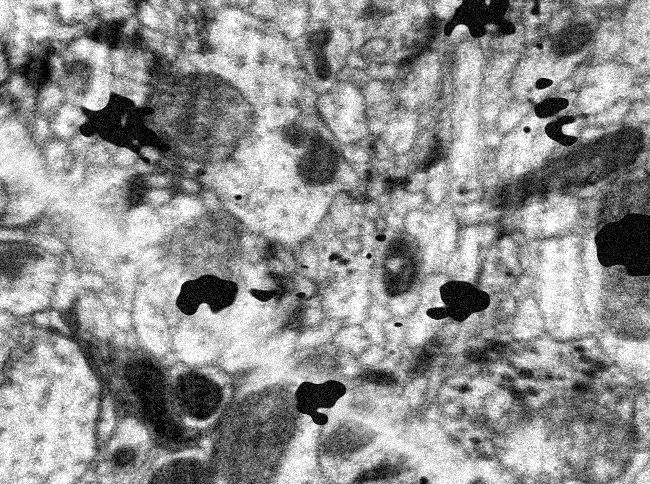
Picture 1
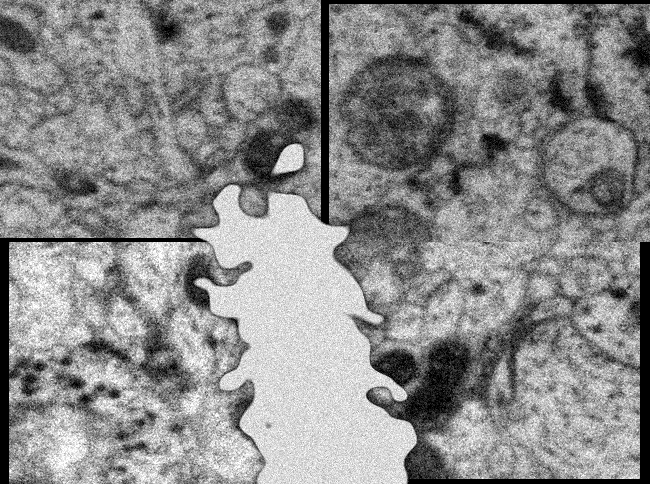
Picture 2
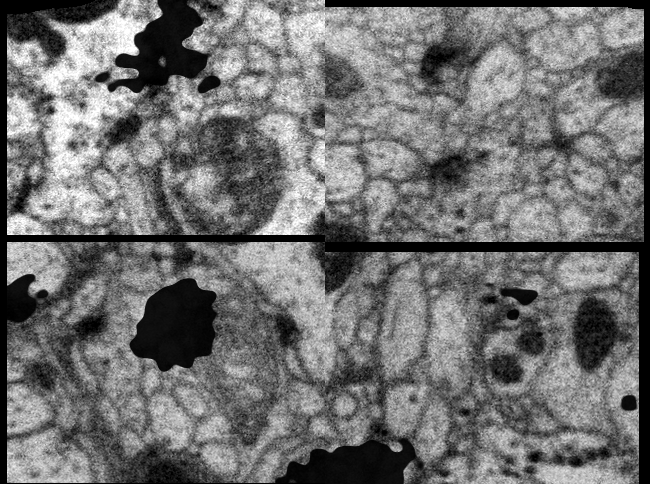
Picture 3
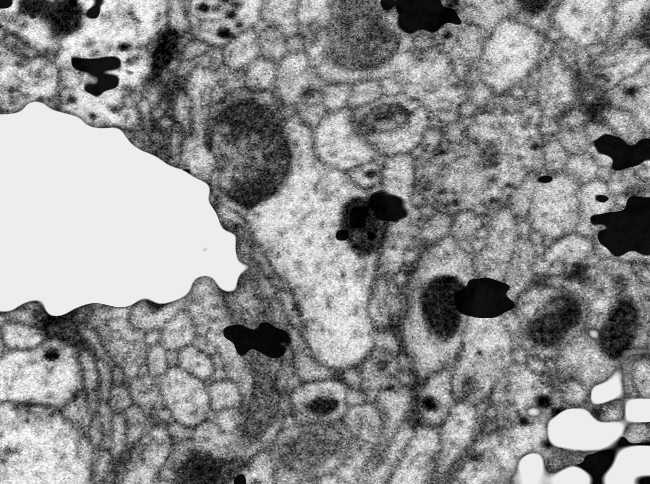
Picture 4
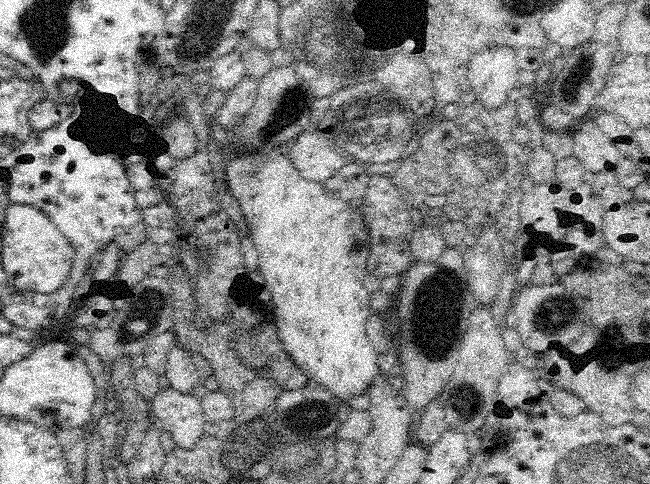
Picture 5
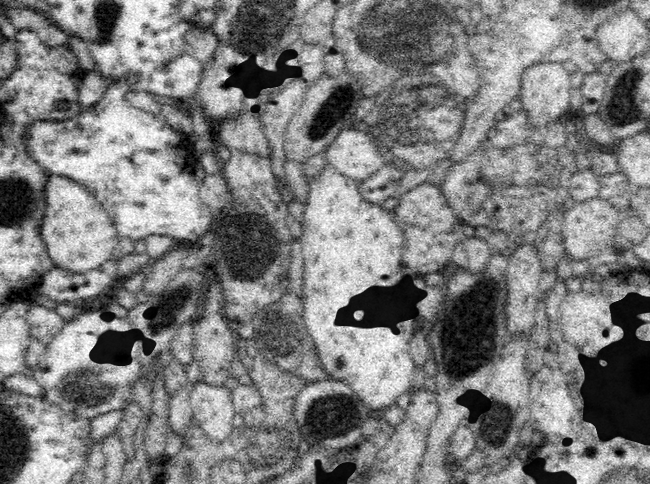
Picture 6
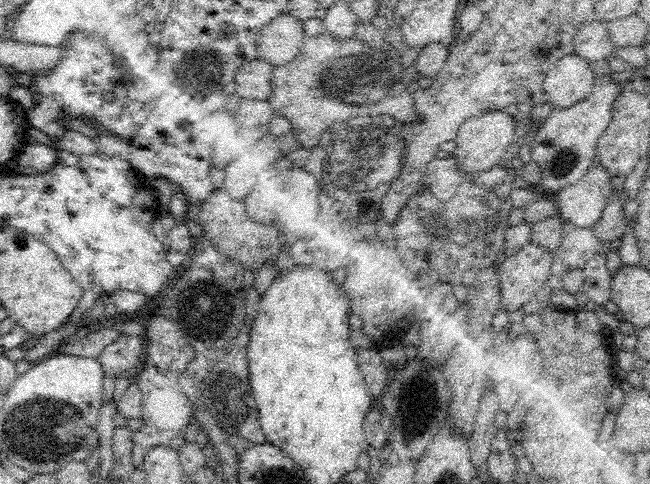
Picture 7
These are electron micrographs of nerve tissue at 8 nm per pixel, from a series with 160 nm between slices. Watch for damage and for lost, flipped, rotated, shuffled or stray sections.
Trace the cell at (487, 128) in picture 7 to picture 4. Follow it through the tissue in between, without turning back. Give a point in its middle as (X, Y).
(512, 55)

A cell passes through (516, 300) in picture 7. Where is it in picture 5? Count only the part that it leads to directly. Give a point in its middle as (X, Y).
(546, 212)

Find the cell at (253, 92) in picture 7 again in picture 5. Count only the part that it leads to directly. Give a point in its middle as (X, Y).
(263, 27)

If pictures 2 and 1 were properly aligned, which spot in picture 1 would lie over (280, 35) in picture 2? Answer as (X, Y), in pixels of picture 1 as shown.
(310, 56)

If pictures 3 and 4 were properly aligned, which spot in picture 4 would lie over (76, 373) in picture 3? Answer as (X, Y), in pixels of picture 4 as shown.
(95, 340)

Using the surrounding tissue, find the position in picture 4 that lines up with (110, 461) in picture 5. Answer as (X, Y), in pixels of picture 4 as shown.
(110, 453)

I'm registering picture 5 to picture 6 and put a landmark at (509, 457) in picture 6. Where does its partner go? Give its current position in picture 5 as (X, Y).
(476, 455)

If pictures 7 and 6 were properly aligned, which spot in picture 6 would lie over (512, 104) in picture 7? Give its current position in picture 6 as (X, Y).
(561, 66)

